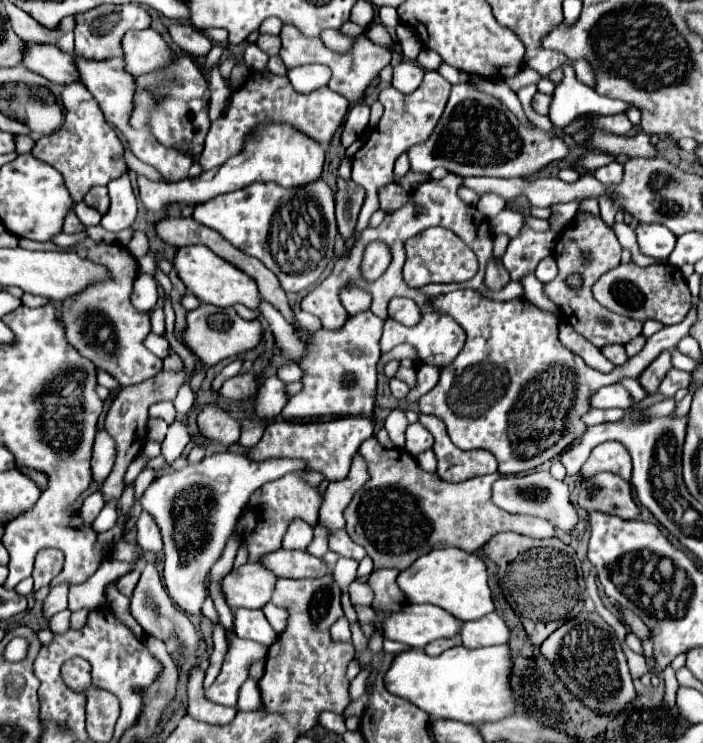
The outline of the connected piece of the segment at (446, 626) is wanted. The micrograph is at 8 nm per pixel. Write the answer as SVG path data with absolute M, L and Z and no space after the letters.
M407 604L399 612L385 616L383 638L409 648L425 648L437 638L459 636L461 622L433 604Z

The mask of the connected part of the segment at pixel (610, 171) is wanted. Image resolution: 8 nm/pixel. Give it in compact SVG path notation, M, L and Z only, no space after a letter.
M607 164L599 170L595 170L595 178L603 186L617 186L623 180L623 166L621 164Z

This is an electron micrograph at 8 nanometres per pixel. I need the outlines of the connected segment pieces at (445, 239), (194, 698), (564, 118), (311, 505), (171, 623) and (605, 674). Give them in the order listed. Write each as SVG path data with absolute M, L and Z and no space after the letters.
M430 227L405 242L406 260L403 280L411 288L421 288L431 282L463 282L475 276L477 258L467 244L447 228Z
M193 666L189 670L189 680L187 680L187 714L195 720L207 722L207 724L229 724L237 710L235 708L225 708L225 706L215 706L211 700L205 698L203 692L203 678L205 672L199 666Z
M565 64L561 70L563 70L563 80L555 86L553 100L549 106L549 118L557 128L567 126L573 118L585 112L595 112L595 114L629 112L631 104L599 96L593 88L583 86L583 82L575 78L575 70L571 70L571 64Z
M283 476L275 482L267 482L263 488L259 488L253 496L251 502L247 504L241 520L239 520L239 530L243 540L249 544L249 560L257 562L263 554L279 550L281 548L281 538L287 530L287 524L293 518L301 518L307 524L317 524L317 512L321 506L321 496L317 494L317 488L305 484L301 476Z
M153 564L145 566L145 570L141 574L141 580L137 582L137 588L135 588L133 596L131 596L131 614L141 624L141 628L145 630L145 634L153 634L159 640L165 640L167 636L177 634L177 638L185 644L185 648L181 650L183 654L193 654L197 650L197 646L199 646L199 634L197 634L197 630L189 622L189 618L183 616L183 612L173 606L173 600L163 590L159 572L157 572L157 568Z
M581 612L579 616L571 618L563 626L559 626L539 648L543 652L543 658L547 658L555 670L555 676L559 682L575 696L579 698L587 708L591 710L603 710L603 714L615 714L615 710L623 710L627 702L633 702L635 688L633 680L629 676L627 660L623 654L623 648L613 632L613 628L597 614L597 612Z

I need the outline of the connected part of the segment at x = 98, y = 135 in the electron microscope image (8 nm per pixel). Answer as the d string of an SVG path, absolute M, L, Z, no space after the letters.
M81 82L63 84L61 88L63 106L67 108L65 122L59 132L51 136L43 136L35 142L31 154L53 168L57 168L65 180L65 186L73 198L73 202L81 202L89 188L97 184L107 184L113 178L119 178L127 172L125 164L125 148L115 134L115 130L105 122L103 112L99 110L99 104L95 98L91 98L91 92L85 90Z

